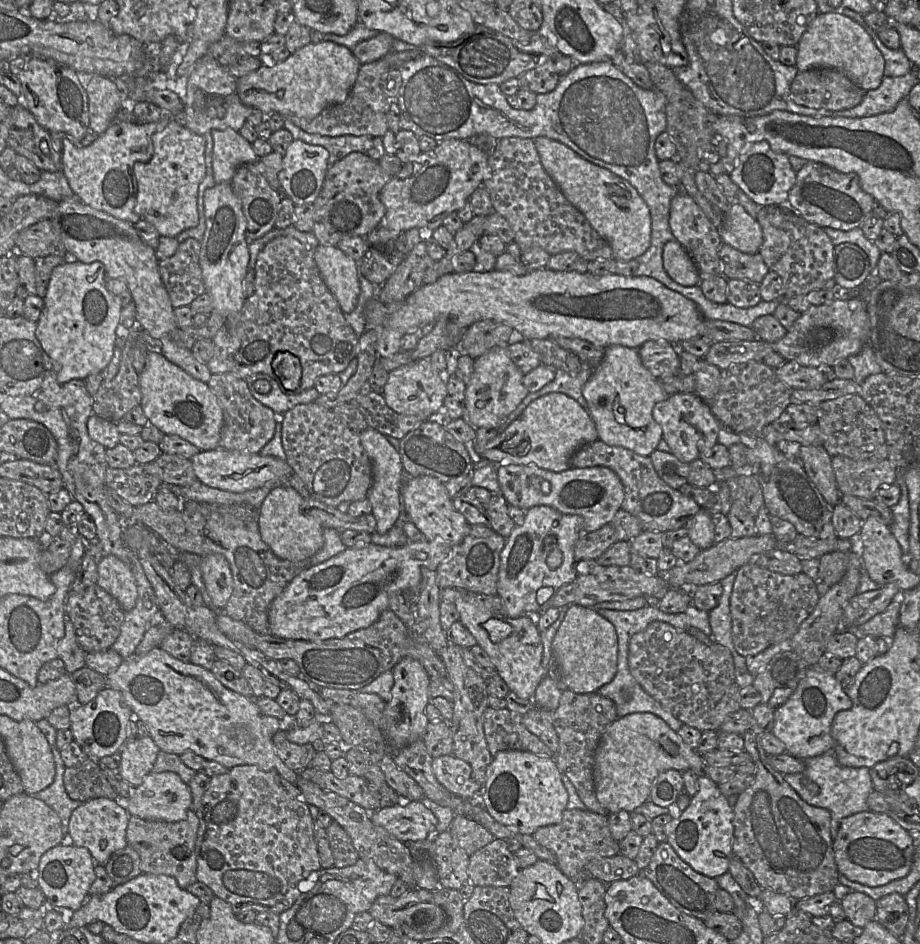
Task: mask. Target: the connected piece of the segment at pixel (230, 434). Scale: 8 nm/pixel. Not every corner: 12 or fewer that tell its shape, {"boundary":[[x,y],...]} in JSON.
{"boundary":[[212,374],[224,414],[219,448],[259,453],[275,434],[275,412],[245,378]]}

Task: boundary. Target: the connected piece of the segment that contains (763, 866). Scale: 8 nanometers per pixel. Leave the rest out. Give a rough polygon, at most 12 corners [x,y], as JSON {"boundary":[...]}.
{"boundary":[[775,709],[742,737],[757,772],[733,807],[733,857],[794,900],[840,876],[831,814],[768,764]]}

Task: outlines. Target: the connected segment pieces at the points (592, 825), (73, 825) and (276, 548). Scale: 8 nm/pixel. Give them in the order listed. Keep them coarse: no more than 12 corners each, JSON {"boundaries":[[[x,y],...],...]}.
{"boundaries":[[[567,808],[532,836],[577,885],[619,854],[608,815]],[[107,798],[70,817],[73,845],[104,866],[128,846],[130,814]],[[287,484],[259,508],[262,540],[281,559],[308,559],[323,527]]]}

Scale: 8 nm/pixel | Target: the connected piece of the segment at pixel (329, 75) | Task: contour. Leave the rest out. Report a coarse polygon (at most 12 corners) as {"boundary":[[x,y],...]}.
{"boundary":[[310,43],[238,78],[243,104],[312,119],[347,99],[361,63]]}

